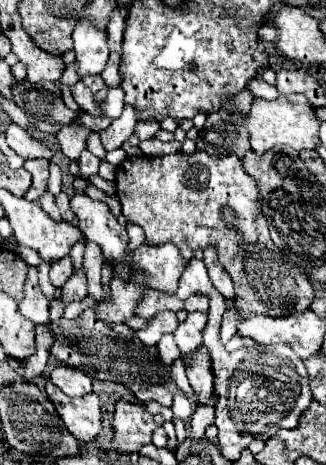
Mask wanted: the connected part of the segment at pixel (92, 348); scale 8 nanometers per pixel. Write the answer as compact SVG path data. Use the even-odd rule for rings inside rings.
M86 310L78 320L62 318L60 322L52 322L52 328L56 332L56 340L50 350L50 364L54 366L70 366L86 372L90 378L114 380L132 392L148 390L154 384L166 386L168 382L174 382L170 368L162 368L156 346L144 346L136 336L124 336L110 330L104 322L94 318L92 310Z

